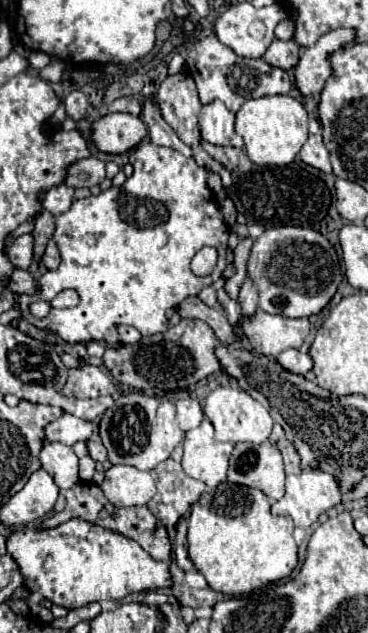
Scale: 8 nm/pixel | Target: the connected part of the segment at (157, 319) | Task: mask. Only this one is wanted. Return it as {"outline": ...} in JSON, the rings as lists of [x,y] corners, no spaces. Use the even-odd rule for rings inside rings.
{"outline":[[[142,142],[130,152],[130,164],[134,166],[134,174],[120,188],[110,188],[98,196],[90,196],[84,200],[76,200],[68,212],[56,218],[56,227],[52,239],[58,246],[62,262],[58,270],[46,272],[38,284],[40,292],[34,296],[18,296],[18,304],[26,314],[26,308],[32,302],[52,302],[54,296],[66,288],[78,292],[80,302],[74,308],[50,308],[46,318],[34,318],[32,324],[38,328],[46,328],[58,334],[62,340],[76,342],[106,342],[118,344],[118,326],[128,324],[134,326],[142,336],[166,332],[168,318],[166,310],[178,306],[184,298],[196,296],[204,286],[212,284],[222,276],[226,268],[226,248],[228,248],[228,226],[214,204],[214,194],[208,188],[208,172],[198,166],[194,158],[186,158],[180,152],[164,146],[156,146],[152,142]],[[212,246],[218,250],[218,266],[214,274],[206,278],[198,278],[190,270],[192,256],[202,248]]]}

